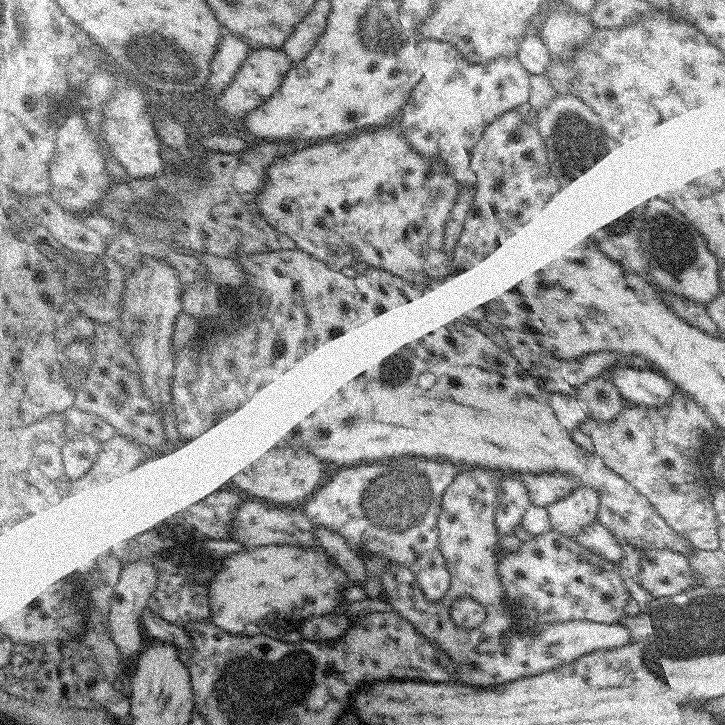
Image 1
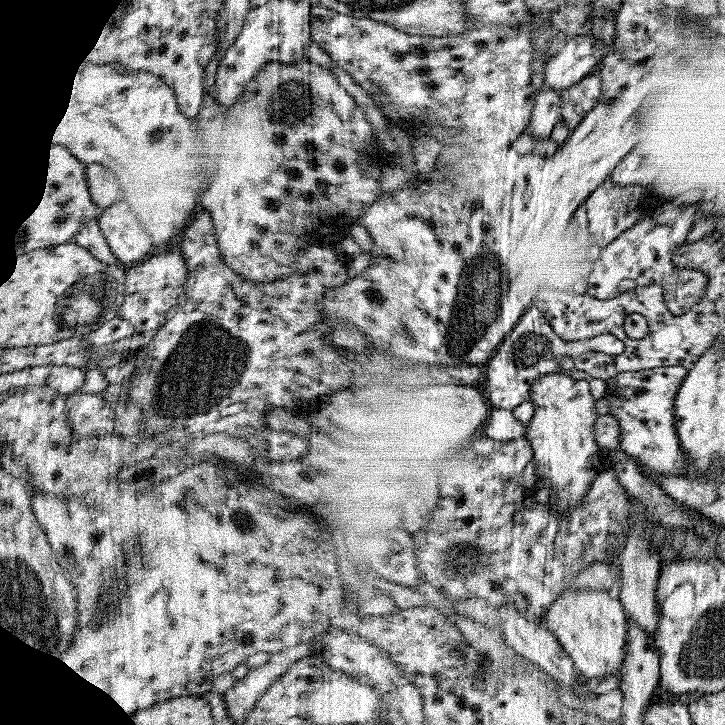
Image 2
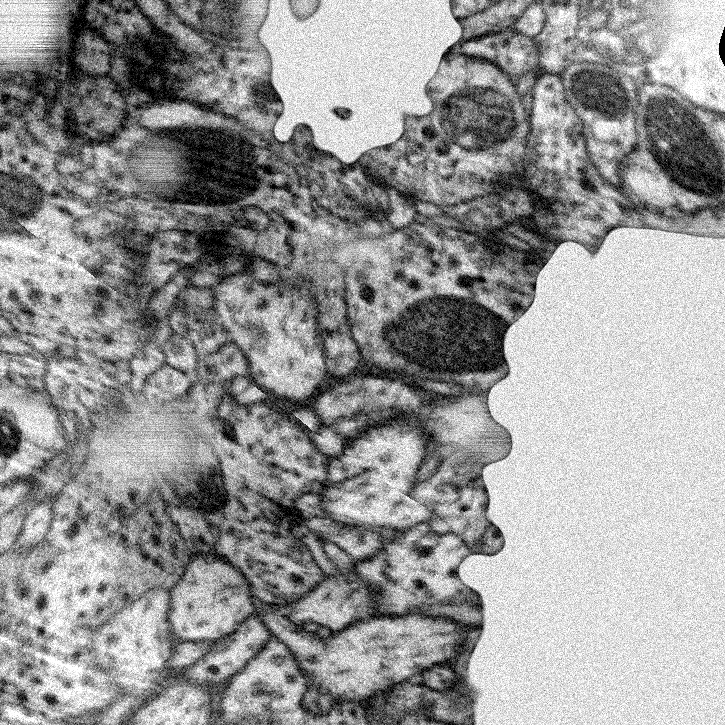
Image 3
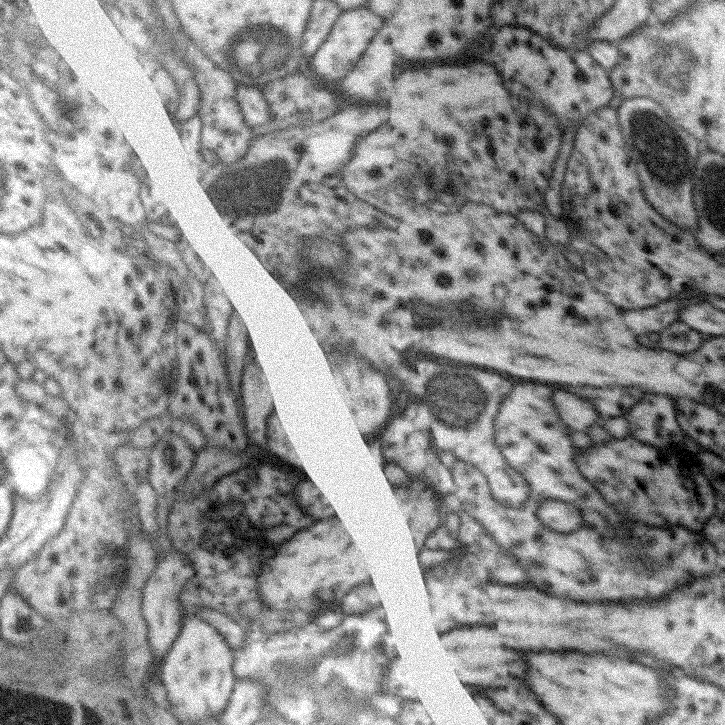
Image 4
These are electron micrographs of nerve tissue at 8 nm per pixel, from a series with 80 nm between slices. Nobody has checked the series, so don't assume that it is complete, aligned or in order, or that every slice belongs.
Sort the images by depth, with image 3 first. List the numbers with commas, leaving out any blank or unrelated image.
3, 2, 4, 1

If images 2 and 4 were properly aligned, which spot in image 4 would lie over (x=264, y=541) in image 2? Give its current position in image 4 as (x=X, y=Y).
(x=139, y=348)

